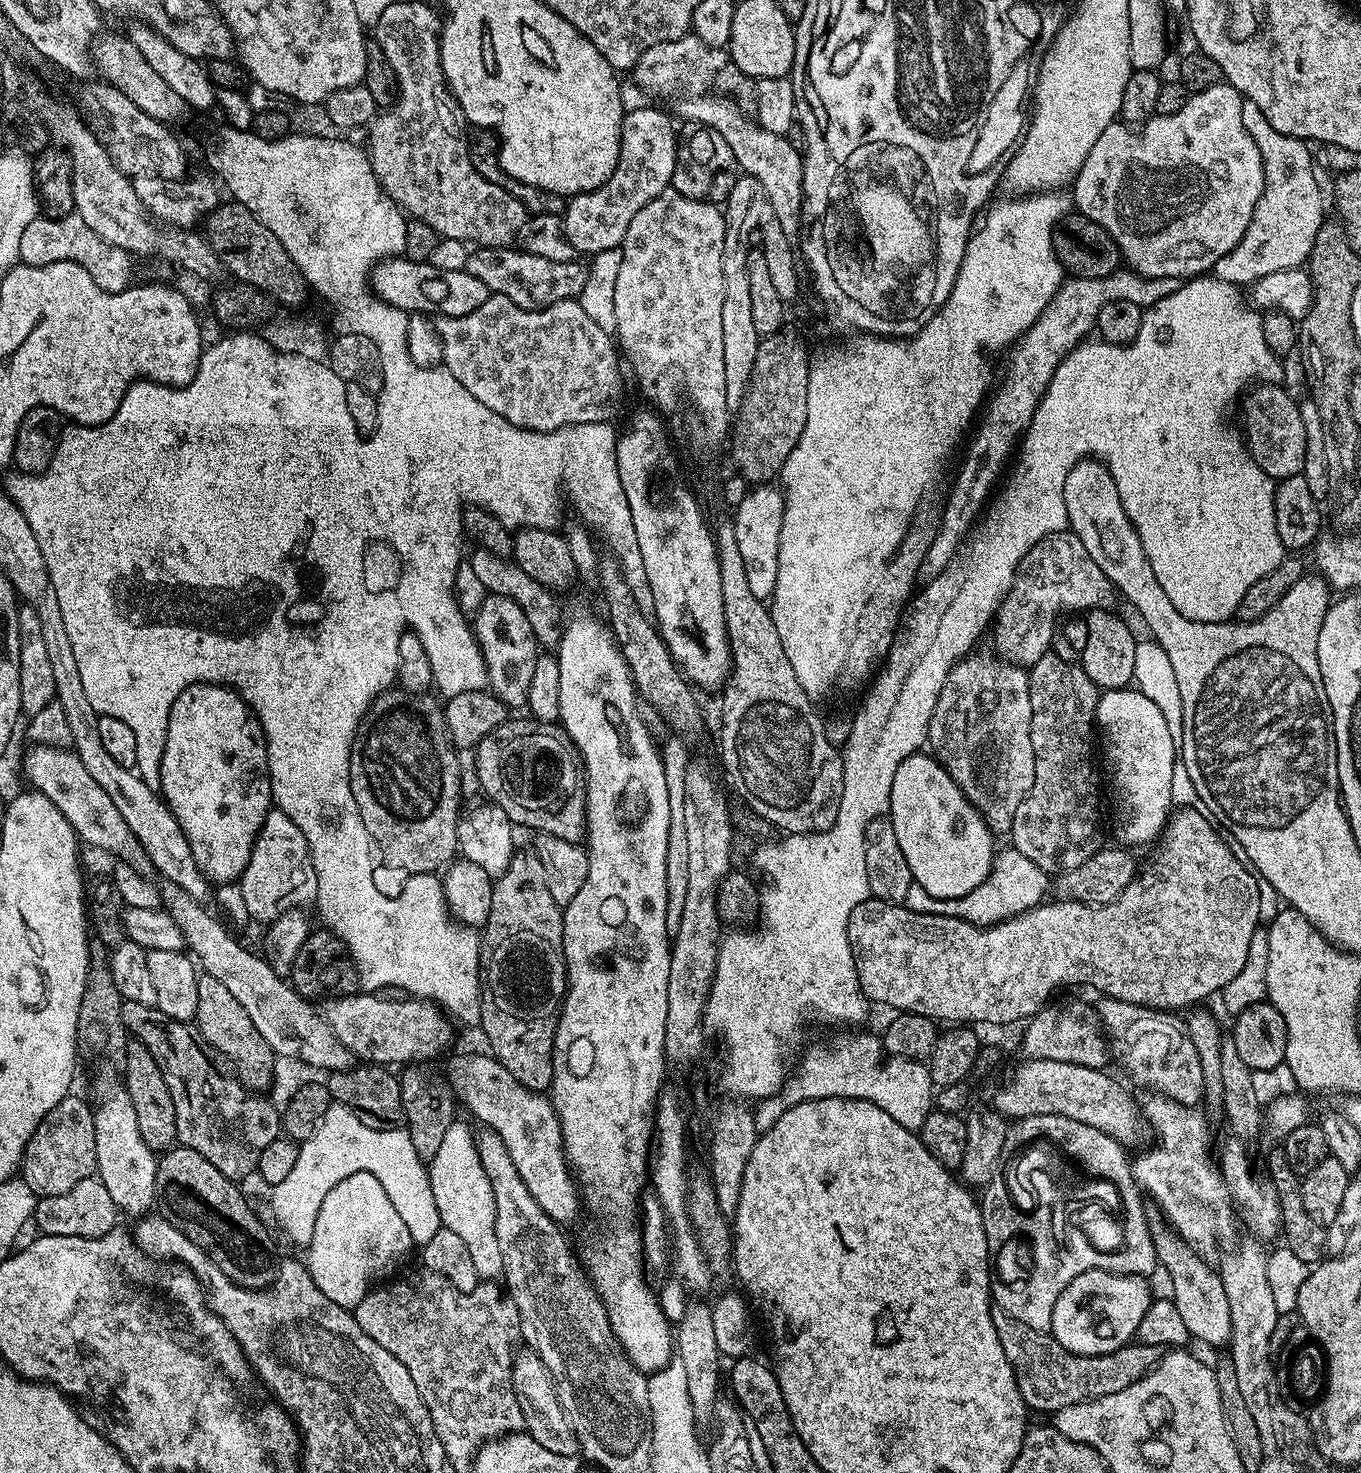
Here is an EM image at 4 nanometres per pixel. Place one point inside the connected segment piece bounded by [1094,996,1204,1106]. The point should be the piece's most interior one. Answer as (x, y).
(1147, 1042)

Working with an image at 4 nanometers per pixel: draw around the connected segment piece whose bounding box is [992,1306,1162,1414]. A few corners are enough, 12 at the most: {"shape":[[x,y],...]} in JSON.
{"shape":[[993,1307],[1033,1413],[1059,1414],[1145,1379],[1161,1349],[1074,1354]]}

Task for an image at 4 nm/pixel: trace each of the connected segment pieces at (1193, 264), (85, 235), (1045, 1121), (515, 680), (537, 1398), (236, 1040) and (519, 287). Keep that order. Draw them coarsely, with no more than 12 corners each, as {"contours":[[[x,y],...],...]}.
{"contours":[[[1227,82],[1106,126],[1070,188],[1145,278],[1242,242],[1264,159]],[[78,214],[22,233],[30,266],[80,264],[104,292],[132,283],[133,257]],[[1025,1116],[1007,1147],[1052,1136],[1090,1175],[1120,1184],[1143,1225],[1145,1201],[1125,1145],[1066,1116]],[[488,594],[474,631],[491,692],[523,709],[538,641],[522,606]],[[520,1350],[514,1394],[527,1435],[576,1456],[580,1444],[542,1358]],[[207,974],[195,1027],[263,1093],[278,1057],[234,994]],[[477,247],[465,271],[524,309],[577,299],[581,261]]]}

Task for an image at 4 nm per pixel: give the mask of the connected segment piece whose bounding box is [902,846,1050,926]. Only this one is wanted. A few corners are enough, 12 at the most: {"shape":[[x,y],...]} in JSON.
{"shape":[[1011,846],[957,900],[914,882],[903,907],[987,926],[1045,899],[1049,873]]}

